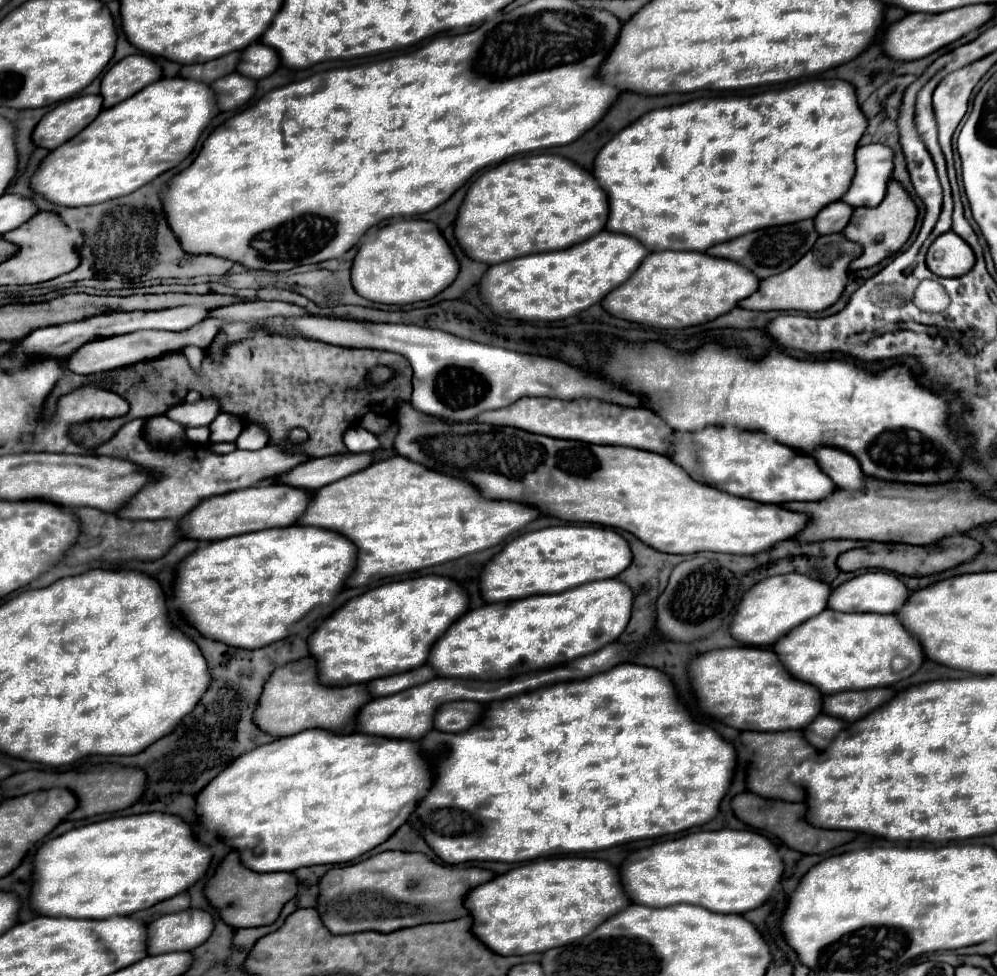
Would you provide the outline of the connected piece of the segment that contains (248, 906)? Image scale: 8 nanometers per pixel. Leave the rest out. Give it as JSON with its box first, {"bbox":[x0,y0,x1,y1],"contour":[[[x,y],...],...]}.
{"bbox":[203,851,297,929],"contour":[[[231,851],[223,857],[215,869],[215,875],[207,881],[203,893],[207,901],[219,911],[223,923],[231,925],[233,929],[271,925],[277,919],[281,907],[295,897],[297,879],[291,873],[255,873],[247,867],[241,867],[237,855],[237,851]]]}

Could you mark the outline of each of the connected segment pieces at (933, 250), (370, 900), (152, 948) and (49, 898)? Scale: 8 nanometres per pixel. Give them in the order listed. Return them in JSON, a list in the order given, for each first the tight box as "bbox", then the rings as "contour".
[{"bbox":[927,231,975,277],"contour":[[[953,231],[939,235],[927,251],[927,267],[939,277],[961,277],[975,263],[971,247]]]},{"bbox":[315,851,495,935],"contour":[[[385,851],[377,853],[365,861],[333,867],[319,881],[319,897],[315,909],[323,925],[333,935],[377,931],[391,933],[397,929],[421,925],[421,923],[439,923],[453,921],[469,915],[463,905],[465,895],[481,885],[491,881],[495,875],[479,867],[463,867],[465,885],[461,883],[461,869],[437,865],[423,853],[403,853],[403,851]]]},{"bbox":[147,909,213,955],"contour":[[[187,909],[163,915],[149,923],[147,955],[163,955],[173,951],[193,951],[209,939],[213,917],[203,909]]]},{"bbox":[31,815,211,919],"contour":[[[175,815],[111,817],[71,829],[37,849],[31,875],[31,909],[37,915],[75,919],[131,915],[187,891],[205,875],[209,863],[211,849],[199,843]]]}]

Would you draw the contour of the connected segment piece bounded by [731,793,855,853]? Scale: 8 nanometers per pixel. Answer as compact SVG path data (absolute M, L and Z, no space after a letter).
M739 793L731 801L731 809L737 819L743 823L759 829L759 831L769 831L775 833L787 847L799 851L799 853L827 853L833 847L839 847L855 837L855 833L849 831L827 831L827 829L817 829L805 821L805 803L787 803L787 801L773 801L773 799L763 799L753 793Z

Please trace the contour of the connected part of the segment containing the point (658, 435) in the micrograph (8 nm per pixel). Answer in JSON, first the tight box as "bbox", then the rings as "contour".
{"bbox":[475,397,671,455],"contour":[[[523,397],[511,407],[503,407],[497,411],[485,411],[475,421],[493,423],[493,425],[511,425],[517,429],[533,431],[537,435],[549,435],[555,439],[577,439],[583,443],[601,443],[601,445],[625,445],[637,447],[645,451],[655,451],[661,455],[669,455],[671,447],[671,427],[653,411],[645,407],[629,409],[617,407],[597,399],[547,399],[547,397]]]}

